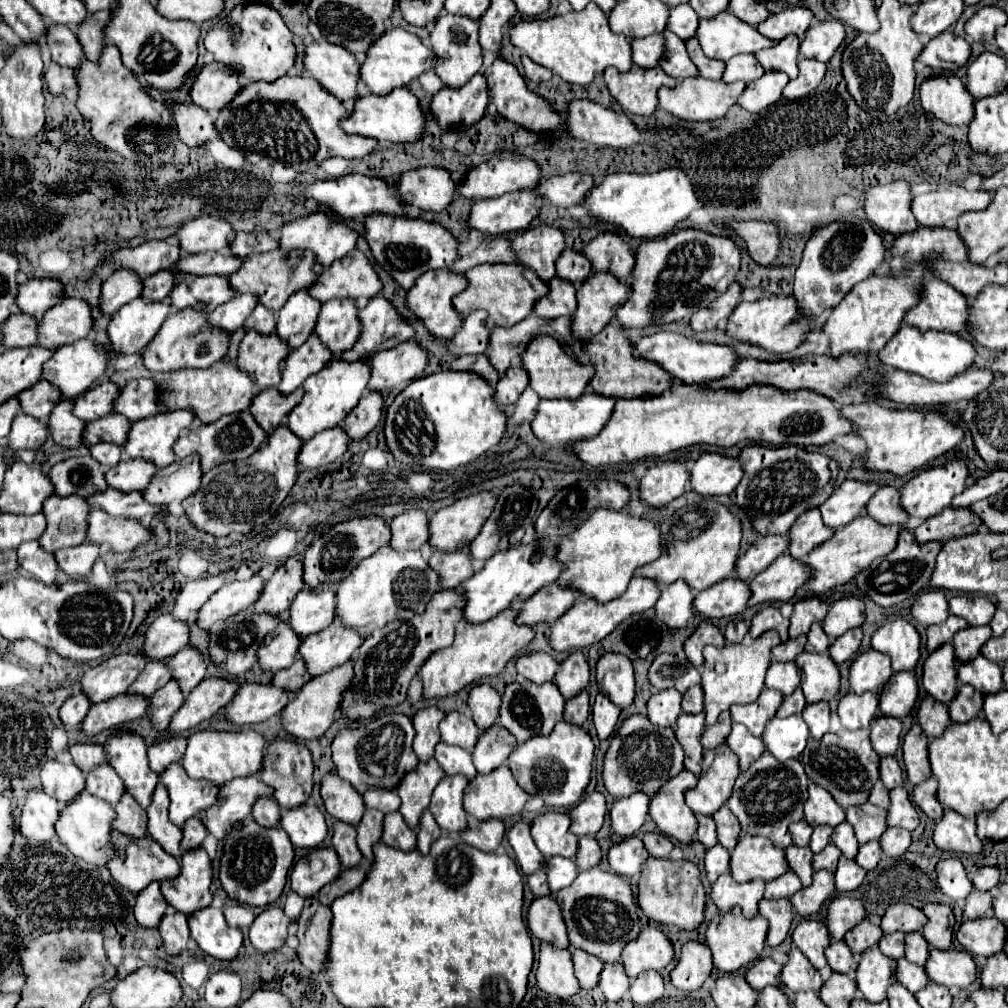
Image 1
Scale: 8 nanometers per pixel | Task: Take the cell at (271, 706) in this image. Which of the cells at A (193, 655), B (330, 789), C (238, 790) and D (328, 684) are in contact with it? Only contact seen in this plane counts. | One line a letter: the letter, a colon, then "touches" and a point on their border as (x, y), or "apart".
A: apart
B: apart
C: apart
D: touches (285, 705)

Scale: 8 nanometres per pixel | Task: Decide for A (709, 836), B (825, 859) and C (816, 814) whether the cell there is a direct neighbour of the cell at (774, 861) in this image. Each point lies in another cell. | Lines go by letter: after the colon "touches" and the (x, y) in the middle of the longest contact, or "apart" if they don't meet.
A: apart
B: apart
C: apart

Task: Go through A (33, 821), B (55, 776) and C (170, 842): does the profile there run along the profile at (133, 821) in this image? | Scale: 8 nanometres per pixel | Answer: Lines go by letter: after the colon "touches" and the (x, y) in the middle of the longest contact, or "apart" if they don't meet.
A: apart
B: apart
C: touches (146, 821)

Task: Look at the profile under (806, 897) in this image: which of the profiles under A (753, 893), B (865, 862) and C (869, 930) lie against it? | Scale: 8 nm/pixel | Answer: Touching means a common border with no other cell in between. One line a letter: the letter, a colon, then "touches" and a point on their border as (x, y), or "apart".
A: apart
B: apart
C: apart

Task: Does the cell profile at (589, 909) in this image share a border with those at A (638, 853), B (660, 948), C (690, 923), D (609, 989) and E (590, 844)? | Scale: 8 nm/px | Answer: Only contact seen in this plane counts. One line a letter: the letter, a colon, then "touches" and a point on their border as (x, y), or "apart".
A: touches (618, 874)
B: touches (629, 941)
C: touches (637, 908)
D: touches (611, 962)
E: touches (588, 868)

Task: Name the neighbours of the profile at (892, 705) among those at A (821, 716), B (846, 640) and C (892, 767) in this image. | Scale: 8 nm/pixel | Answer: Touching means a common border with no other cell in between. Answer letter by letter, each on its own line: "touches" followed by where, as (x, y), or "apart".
A: apart
B: apart
C: apart

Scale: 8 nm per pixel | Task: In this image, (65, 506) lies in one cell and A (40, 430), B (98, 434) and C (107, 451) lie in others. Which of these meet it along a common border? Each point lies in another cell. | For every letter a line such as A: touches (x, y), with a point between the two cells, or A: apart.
A: apart
B: apart
C: apart

